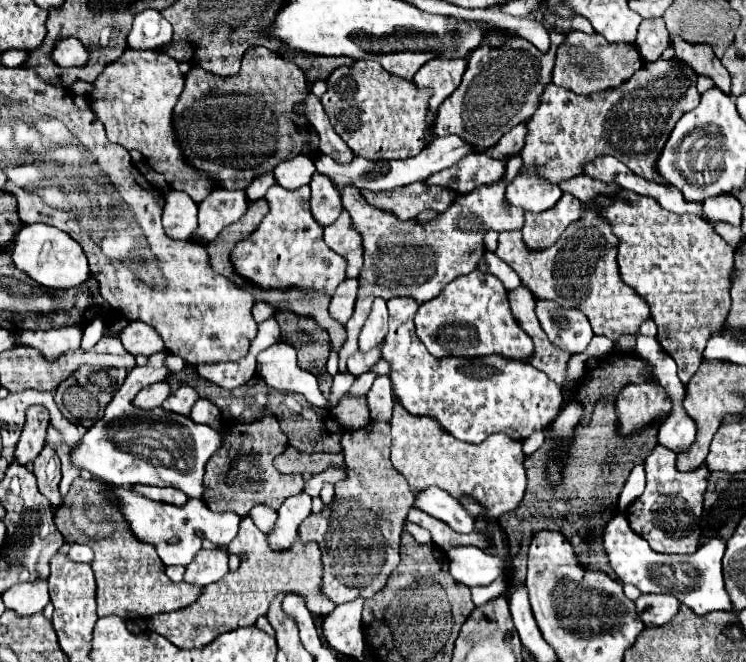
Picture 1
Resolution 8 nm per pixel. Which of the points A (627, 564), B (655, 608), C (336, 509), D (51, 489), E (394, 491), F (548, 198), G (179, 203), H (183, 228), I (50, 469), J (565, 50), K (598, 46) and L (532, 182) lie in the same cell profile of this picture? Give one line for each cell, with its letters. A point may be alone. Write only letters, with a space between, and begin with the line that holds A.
A
B
C E
D I
F L
G H
J K

